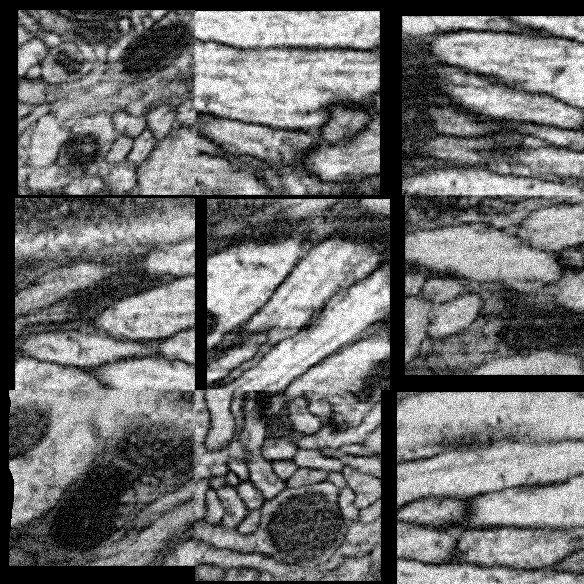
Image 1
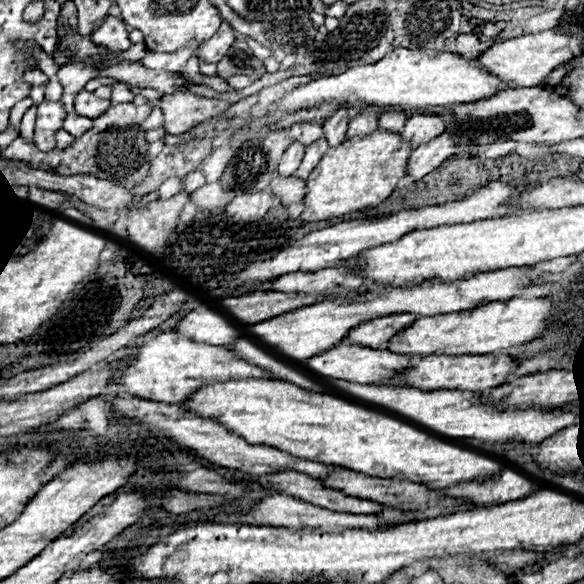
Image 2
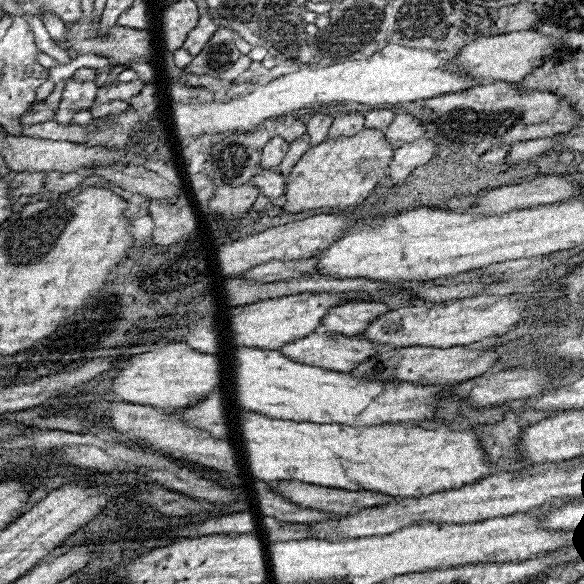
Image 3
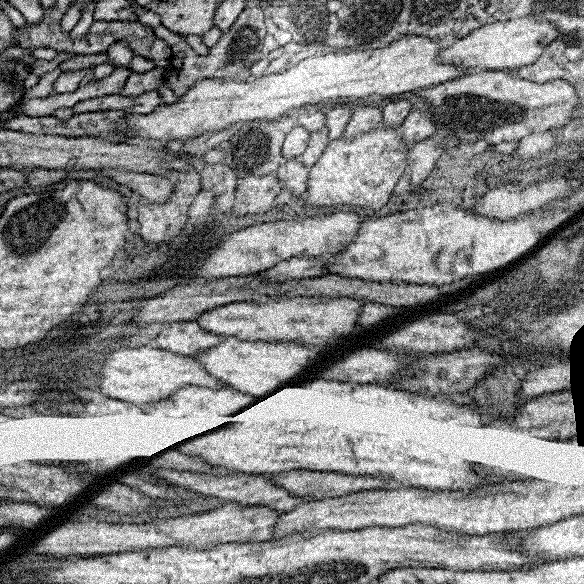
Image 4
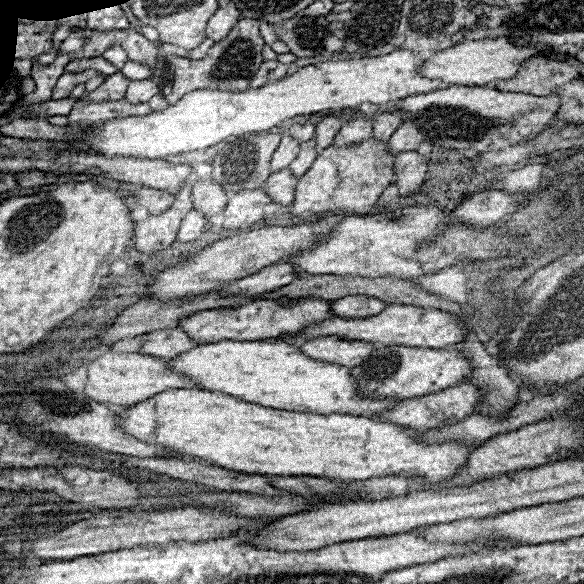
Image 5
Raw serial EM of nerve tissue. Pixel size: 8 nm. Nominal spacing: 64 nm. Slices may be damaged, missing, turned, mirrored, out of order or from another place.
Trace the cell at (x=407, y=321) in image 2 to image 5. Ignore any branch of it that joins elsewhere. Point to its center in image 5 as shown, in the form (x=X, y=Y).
(x=349, y=307)

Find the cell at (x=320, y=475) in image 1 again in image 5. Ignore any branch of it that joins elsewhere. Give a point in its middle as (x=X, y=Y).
(x=116, y=55)

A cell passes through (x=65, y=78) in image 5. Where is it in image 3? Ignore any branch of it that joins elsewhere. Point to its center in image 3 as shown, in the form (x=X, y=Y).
(x=79, y=95)

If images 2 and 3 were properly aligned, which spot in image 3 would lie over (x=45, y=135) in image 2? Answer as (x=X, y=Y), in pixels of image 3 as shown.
(x=70, y=119)

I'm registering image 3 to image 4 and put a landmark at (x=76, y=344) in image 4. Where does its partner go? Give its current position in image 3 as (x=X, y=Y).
(x=77, y=348)

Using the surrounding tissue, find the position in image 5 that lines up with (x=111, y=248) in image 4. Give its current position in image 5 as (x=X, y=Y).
(x=106, y=255)

